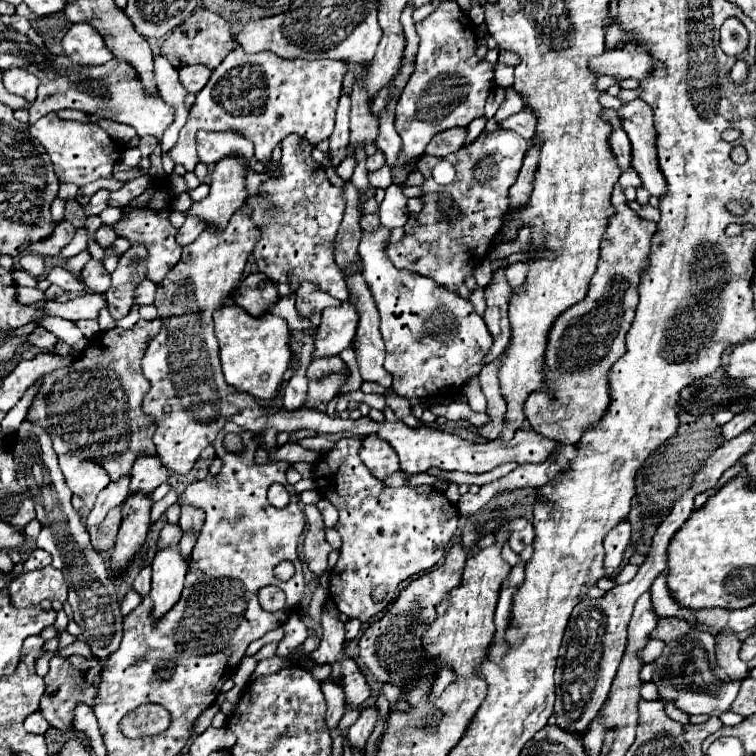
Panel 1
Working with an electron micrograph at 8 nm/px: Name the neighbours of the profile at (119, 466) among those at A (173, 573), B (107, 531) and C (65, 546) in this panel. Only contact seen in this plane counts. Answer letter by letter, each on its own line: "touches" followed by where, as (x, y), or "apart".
A: apart
B: apart
C: touches (41, 426)

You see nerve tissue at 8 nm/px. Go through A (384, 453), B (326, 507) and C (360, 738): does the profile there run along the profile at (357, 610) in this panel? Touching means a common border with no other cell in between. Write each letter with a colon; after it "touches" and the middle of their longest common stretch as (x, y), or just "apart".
A: touches (365, 464)
B: touches (335, 508)
C: apart

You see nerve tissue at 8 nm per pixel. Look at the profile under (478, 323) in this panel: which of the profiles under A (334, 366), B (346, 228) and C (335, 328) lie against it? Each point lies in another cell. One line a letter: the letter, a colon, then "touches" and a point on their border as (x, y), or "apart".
A: apart
B: touches (358, 245)
C: apart

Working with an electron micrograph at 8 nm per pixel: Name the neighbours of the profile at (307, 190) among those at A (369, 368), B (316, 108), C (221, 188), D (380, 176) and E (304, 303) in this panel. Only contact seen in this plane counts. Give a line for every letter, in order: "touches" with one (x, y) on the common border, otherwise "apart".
A: touches (348, 287)
B: touches (299, 136)
C: touches (245, 185)
D: apart
E: touches (322, 289)

